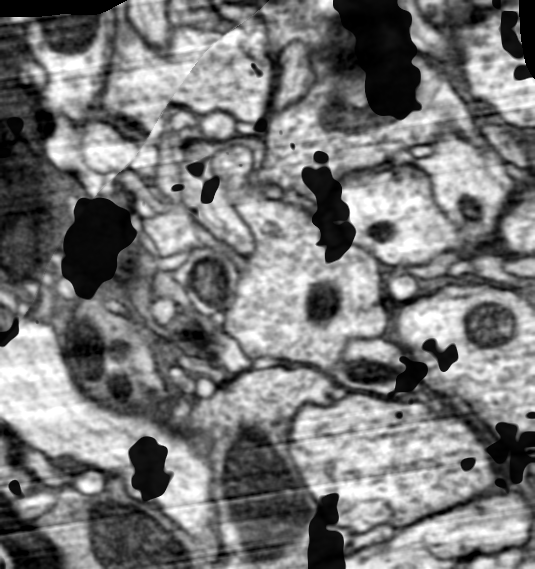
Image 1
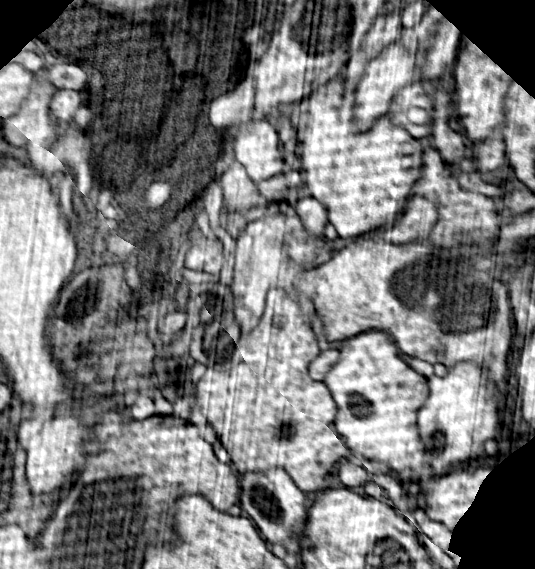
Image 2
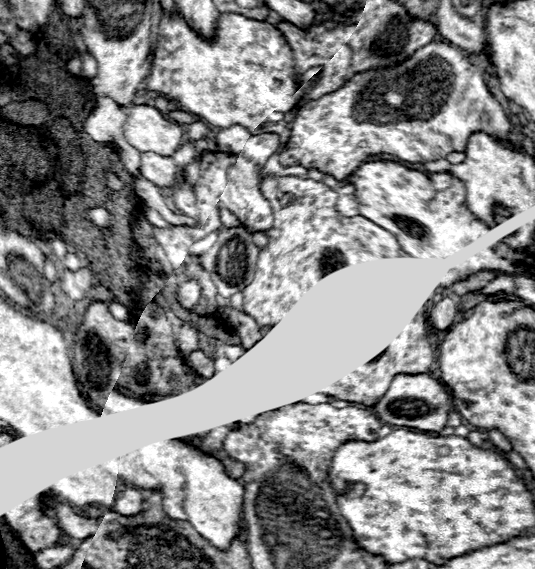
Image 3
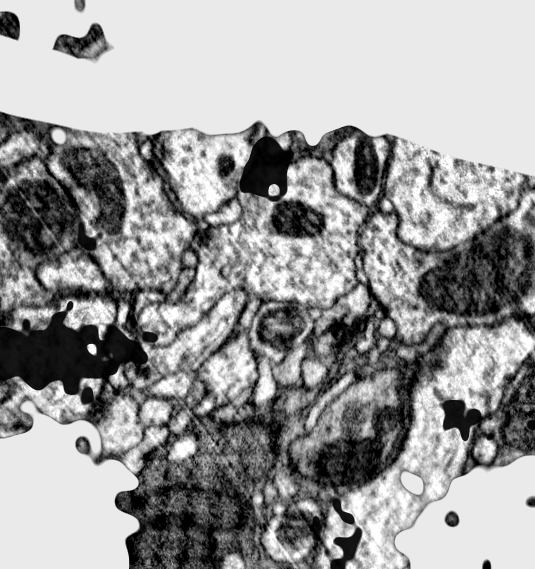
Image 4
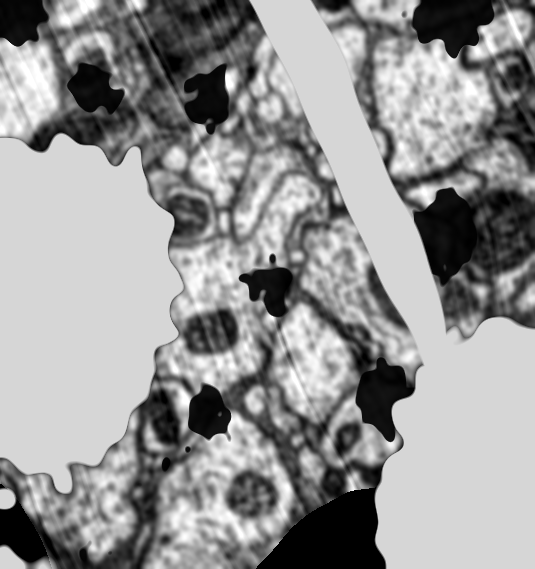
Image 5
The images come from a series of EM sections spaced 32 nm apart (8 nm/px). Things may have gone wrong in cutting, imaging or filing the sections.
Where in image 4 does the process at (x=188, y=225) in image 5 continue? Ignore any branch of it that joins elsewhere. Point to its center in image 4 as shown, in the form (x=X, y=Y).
(x=279, y=326)

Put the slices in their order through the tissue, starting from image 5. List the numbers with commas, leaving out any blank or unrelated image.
5, 4, 1, 3, 2

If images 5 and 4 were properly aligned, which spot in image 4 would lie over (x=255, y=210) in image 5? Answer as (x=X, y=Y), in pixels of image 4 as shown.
(x=213, y=316)

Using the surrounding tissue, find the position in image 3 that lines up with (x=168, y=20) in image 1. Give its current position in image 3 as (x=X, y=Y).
(x=213, y=1)

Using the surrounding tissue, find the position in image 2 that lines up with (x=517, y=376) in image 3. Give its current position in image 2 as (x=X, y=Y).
(x=367, y=566)

